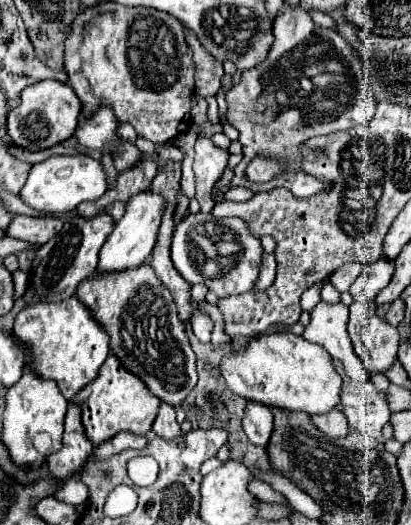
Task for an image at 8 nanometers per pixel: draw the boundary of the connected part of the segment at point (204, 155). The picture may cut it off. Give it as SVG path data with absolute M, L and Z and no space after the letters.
M199 135L195 143L195 183L197 183L197 201L201 205L203 213L211 213L215 203L211 199L211 187L213 183L223 175L225 165L229 159L229 151L217 147L211 139Z

